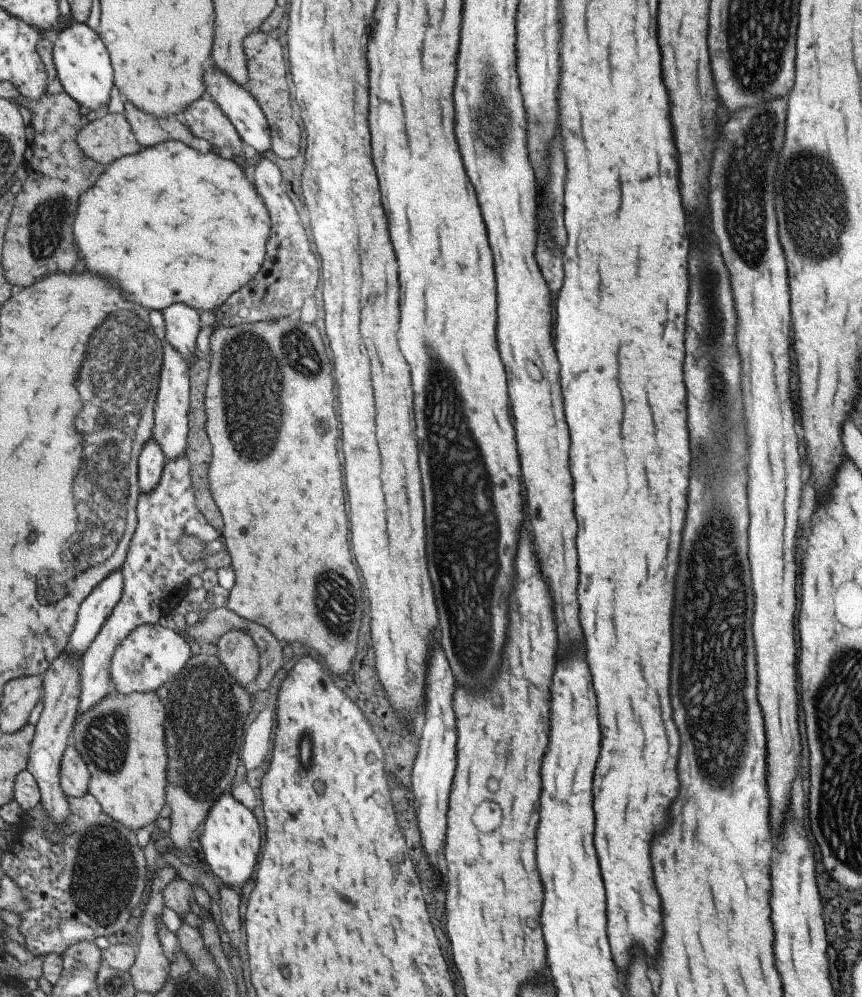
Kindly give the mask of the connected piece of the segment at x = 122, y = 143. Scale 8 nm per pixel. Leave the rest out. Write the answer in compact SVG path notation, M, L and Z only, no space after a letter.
M125 112L107 113L89 123L78 136L78 143L90 157L106 166L143 149Z

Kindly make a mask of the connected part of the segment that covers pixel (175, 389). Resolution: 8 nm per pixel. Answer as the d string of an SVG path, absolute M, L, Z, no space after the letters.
M167 339L164 343L164 365L162 366L162 379L159 385L159 398L157 399L156 423L154 436L163 447L166 459L179 458L187 454L188 435L190 434L190 408L191 388L189 388L189 367L192 364L172 342Z

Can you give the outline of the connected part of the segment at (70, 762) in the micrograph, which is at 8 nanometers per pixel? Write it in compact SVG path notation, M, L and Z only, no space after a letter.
M75 744L67 747L62 758L62 787L67 796L81 798L90 792L91 773L85 757Z

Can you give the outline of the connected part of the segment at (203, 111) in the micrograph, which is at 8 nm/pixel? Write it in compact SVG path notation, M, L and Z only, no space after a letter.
M209 96L191 103L180 116L191 132L206 140L213 150L229 146L233 155L242 154L241 140L235 127Z

